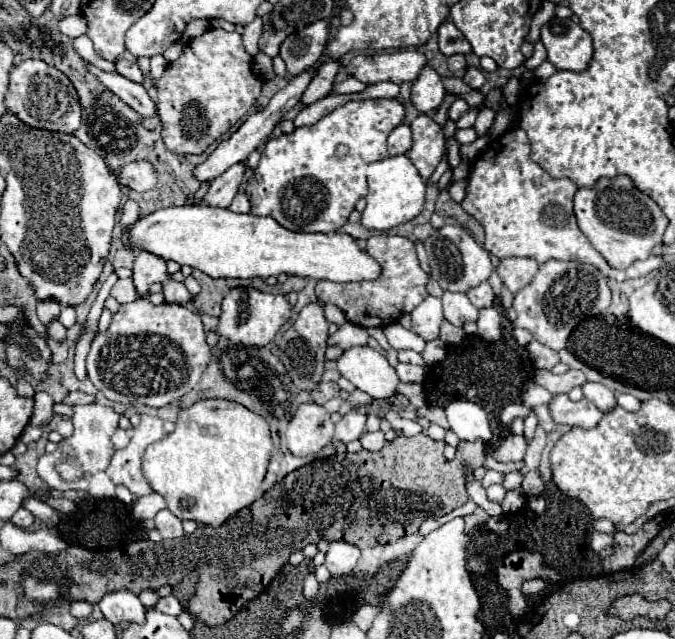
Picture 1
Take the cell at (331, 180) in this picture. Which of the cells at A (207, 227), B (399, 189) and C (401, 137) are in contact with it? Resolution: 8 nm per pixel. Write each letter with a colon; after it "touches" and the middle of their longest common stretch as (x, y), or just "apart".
A: touches (288, 228)
B: touches (366, 172)
C: touches (388, 137)

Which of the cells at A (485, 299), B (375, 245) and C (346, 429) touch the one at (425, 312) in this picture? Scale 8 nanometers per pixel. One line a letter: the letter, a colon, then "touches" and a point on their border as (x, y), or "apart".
A: apart
B: touches (418, 305)
C: apart

